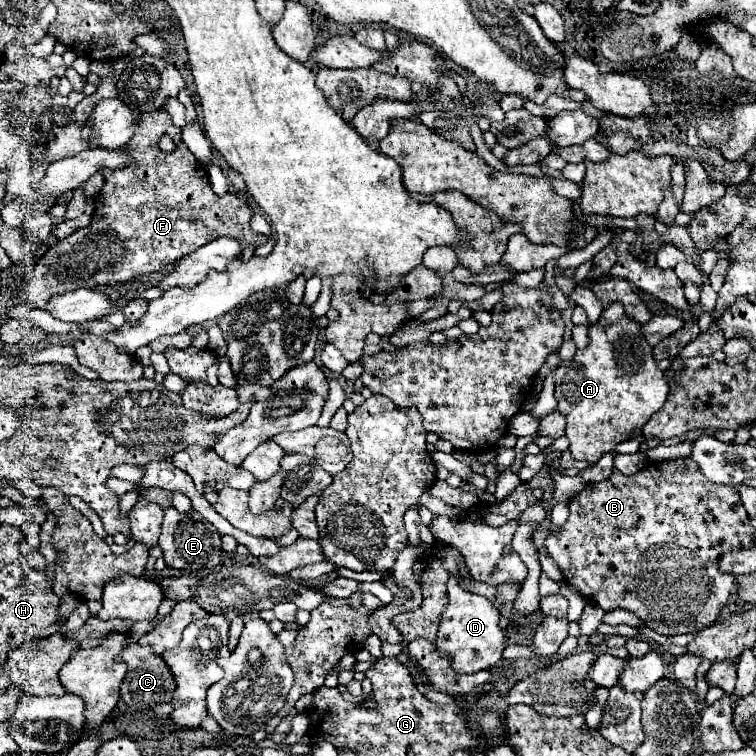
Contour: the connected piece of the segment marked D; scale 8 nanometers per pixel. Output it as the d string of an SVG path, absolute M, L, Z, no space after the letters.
M458 578L448 580L448 606L440 616L436 650L446 656L458 674L474 674L492 668L504 650L504 630L500 626L500 612L484 596L460 588Z

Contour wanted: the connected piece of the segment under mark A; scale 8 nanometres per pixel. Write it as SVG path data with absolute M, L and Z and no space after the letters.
M614 302L602 312L600 320L590 326L590 344L576 352L570 366L556 368L554 398L558 400L558 412L566 418L566 438L570 440L568 450L572 452L572 458L596 464L606 452L616 454L616 444L624 442L636 428L642 428L648 418L664 406L668 390L664 372L652 358L652 346L644 342L640 334L640 324L628 320L620 302Z

